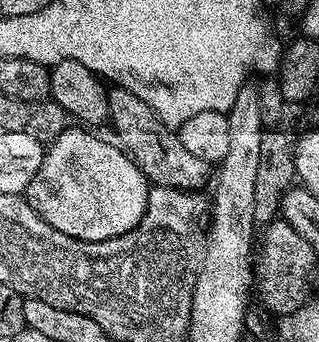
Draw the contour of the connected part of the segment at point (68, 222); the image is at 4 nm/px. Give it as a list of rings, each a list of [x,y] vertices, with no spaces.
[[[88,128],[64,130],[47,143],[42,168],[30,180],[26,197],[50,228],[83,242],[110,240],[130,232],[145,212],[150,183],[115,141],[103,142]]]

